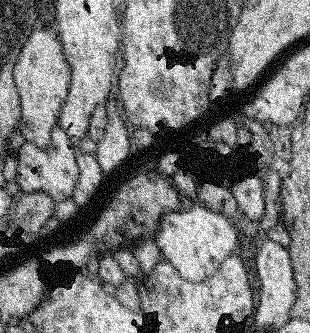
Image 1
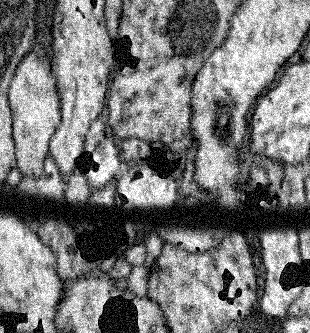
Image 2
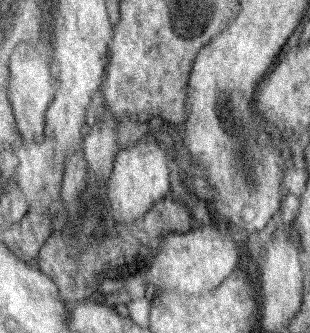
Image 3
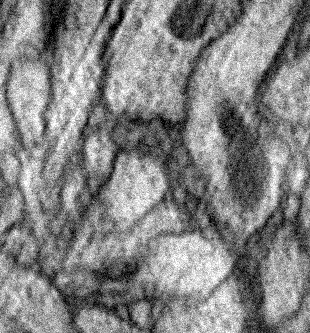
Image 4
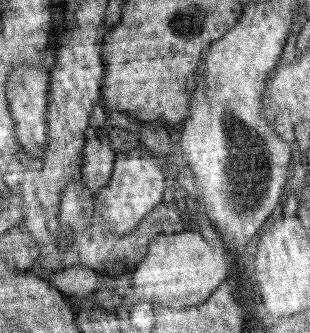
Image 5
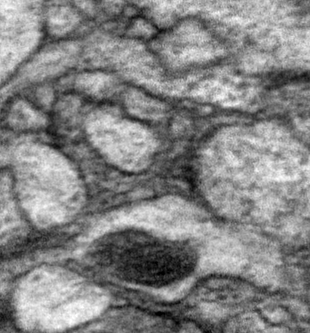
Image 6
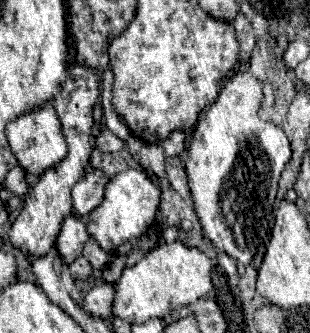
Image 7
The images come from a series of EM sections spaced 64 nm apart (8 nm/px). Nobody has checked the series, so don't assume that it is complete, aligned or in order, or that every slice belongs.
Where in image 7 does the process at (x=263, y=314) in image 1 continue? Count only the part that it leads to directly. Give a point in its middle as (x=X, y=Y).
(x=293, y=275)

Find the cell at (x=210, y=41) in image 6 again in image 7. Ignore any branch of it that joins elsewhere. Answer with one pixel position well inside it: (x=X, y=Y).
(x=37, y=139)

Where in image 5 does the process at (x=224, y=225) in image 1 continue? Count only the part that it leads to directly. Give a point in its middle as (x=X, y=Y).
(x=180, y=271)

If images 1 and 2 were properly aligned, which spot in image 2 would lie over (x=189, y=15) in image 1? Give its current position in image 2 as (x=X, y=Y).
(x=180, y=16)

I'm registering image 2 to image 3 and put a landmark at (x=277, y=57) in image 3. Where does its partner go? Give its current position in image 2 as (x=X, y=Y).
(x=278, y=76)

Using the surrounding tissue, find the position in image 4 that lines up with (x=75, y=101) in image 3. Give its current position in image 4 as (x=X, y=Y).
(x=75, y=101)

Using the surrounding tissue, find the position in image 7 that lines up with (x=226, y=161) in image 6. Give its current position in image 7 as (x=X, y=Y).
(x=149, y=96)

